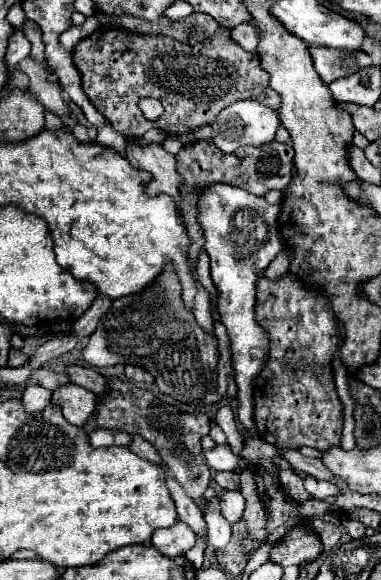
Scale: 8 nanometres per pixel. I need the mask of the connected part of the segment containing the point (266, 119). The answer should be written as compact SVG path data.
M236 101L220 111L212 123L212 141L224 153L244 145L262 145L274 139L280 125L278 113L258 101Z

